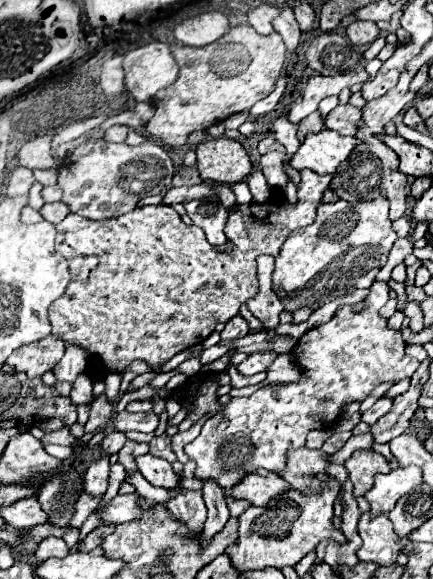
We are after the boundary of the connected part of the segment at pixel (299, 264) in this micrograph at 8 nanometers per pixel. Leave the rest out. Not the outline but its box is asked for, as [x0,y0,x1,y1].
[273,194,397,312]

